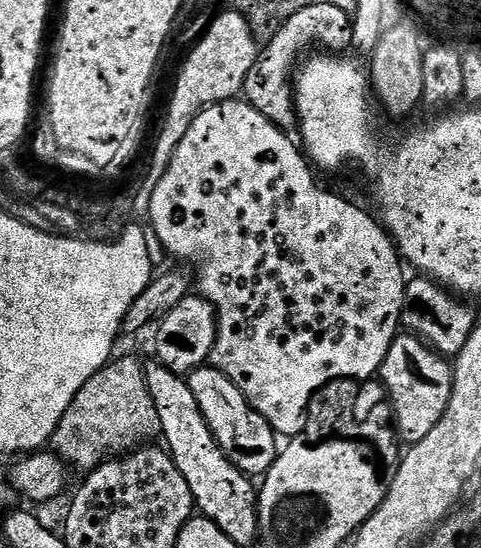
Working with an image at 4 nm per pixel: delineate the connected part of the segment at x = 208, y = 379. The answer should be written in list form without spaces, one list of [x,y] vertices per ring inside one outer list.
[[[203,365],[197,371],[191,371],[188,382],[192,397],[196,397],[196,405],[200,405],[200,413],[204,413],[204,421],[208,421],[208,429],[212,429],[215,441],[230,459],[230,464],[248,476],[265,476],[278,460],[280,450],[280,439],[274,434],[272,425],[250,407],[244,393],[240,393],[240,389],[236,389],[236,385],[232,385],[232,381],[228,381],[228,377],[216,368]]]

